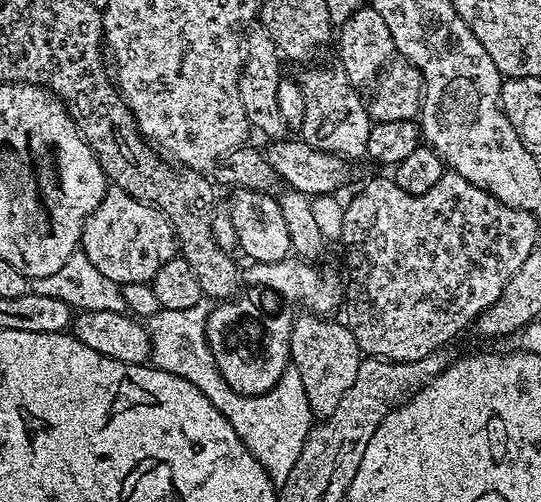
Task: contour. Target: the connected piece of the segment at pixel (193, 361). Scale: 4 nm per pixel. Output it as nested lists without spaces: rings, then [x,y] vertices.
[[[201,298],[187,310],[166,310],[161,308],[153,316],[147,317],[146,327],[152,343],[151,363],[164,372],[174,374],[178,378],[186,378],[190,386],[198,386],[214,407],[220,411],[222,418],[234,426],[234,434],[242,438],[246,450],[266,470],[272,483],[279,486],[290,478],[290,470],[298,462],[298,454],[302,454],[302,446],[306,446],[308,432],[312,429],[314,417],[310,410],[310,402],[306,402],[306,390],[302,386],[300,373],[295,370],[285,372],[269,392],[257,396],[238,394],[222,378],[218,366],[214,362],[214,354],[206,338],[206,322],[210,304]]]

